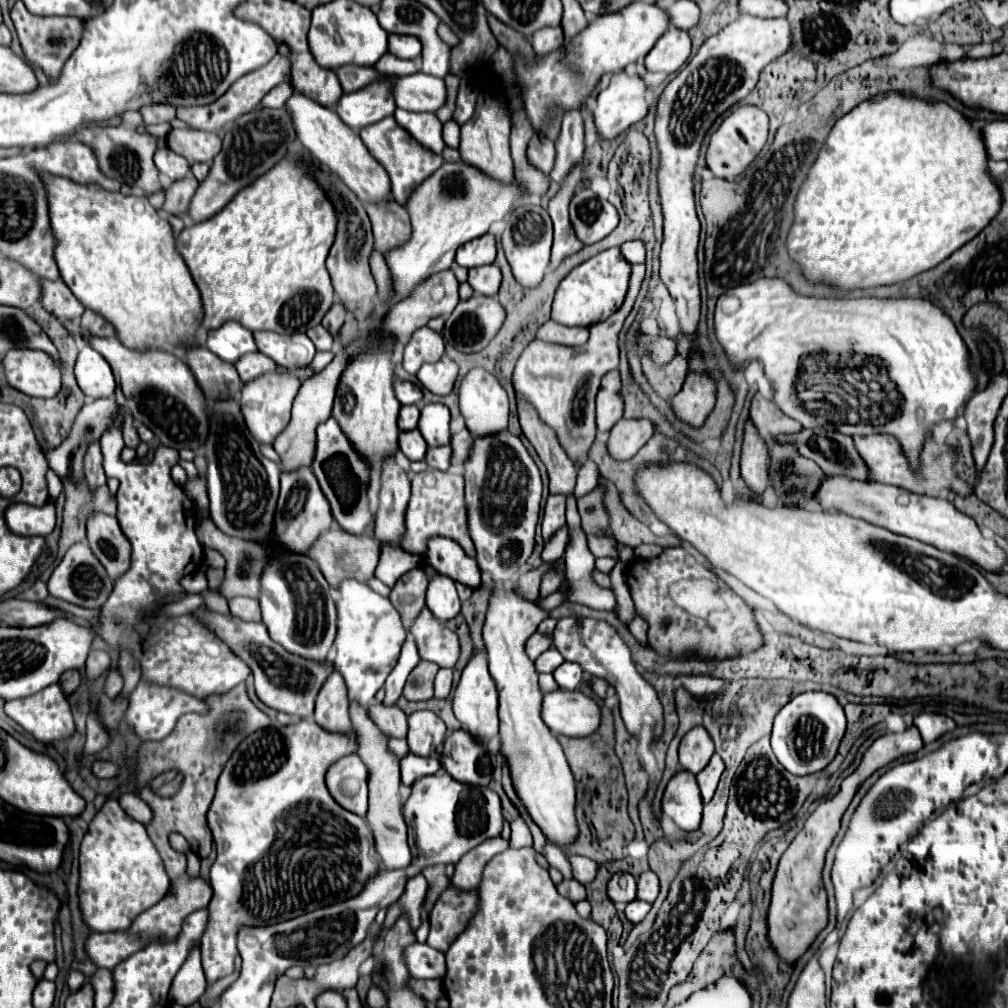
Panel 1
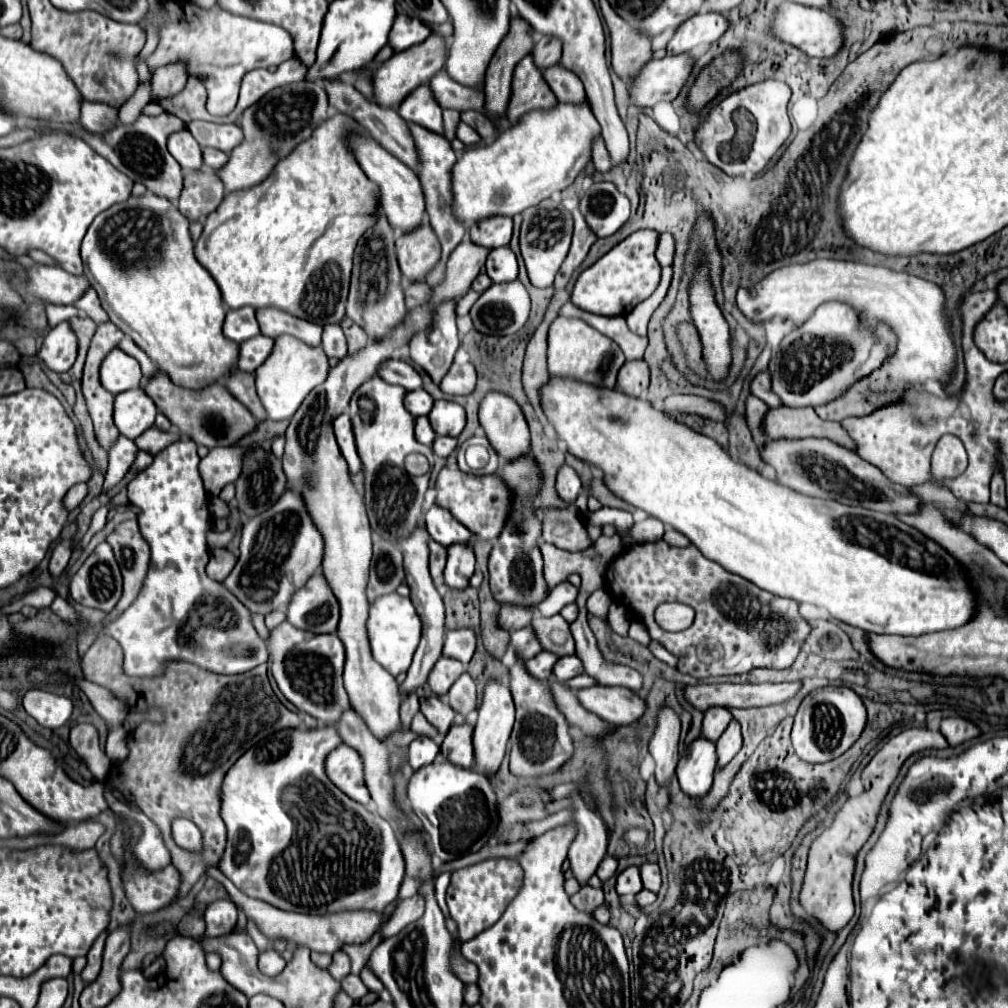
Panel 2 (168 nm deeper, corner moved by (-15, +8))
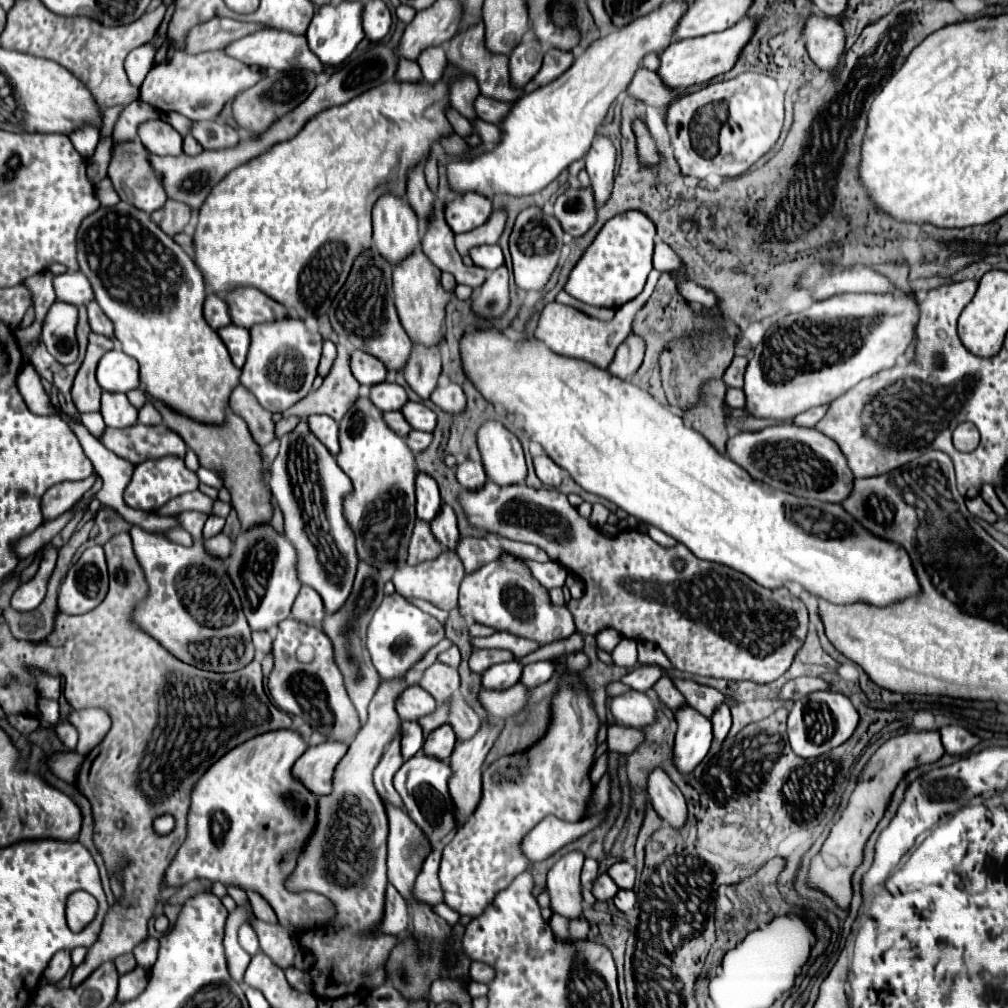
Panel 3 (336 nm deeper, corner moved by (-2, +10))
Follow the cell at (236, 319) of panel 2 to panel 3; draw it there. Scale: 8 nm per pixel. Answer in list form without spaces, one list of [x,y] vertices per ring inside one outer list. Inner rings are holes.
[[[208,295],[206,301],[204,301],[204,317],[206,317],[206,323],[218,331],[226,325],[230,325],[230,309],[228,309],[228,303],[216,295]]]

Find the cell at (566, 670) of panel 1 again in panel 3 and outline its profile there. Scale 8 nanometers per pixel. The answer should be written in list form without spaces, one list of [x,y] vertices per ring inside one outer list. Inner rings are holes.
[[[536,661],[524,667],[520,683],[524,683],[526,687],[538,687],[548,679],[552,679],[554,673],[556,673],[556,665],[552,661]]]

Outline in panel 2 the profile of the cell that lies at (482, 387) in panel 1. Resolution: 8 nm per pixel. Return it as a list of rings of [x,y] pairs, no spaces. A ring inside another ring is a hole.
[[[487,393],[479,407],[479,423],[503,463],[521,459],[531,451],[527,421],[519,405],[503,393]]]

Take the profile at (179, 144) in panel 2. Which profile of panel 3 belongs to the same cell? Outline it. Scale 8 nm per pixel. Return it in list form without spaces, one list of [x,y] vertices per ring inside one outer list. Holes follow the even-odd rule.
[[[162,119],[146,121],[138,127],[138,137],[154,155],[182,155],[182,135]]]

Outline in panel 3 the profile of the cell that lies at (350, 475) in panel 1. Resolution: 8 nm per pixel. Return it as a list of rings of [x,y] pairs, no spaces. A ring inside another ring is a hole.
[[[310,415],[308,417],[310,431],[328,447],[328,451],[336,457],[340,451],[338,445],[338,423],[328,415]]]

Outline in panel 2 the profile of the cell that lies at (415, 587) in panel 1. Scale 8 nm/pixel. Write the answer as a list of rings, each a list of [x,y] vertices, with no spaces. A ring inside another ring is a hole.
[[[429,539],[429,569],[431,569],[431,577],[437,585],[441,585],[443,579],[443,569],[445,569],[445,561],[447,561],[447,549],[441,543],[435,543],[433,539]]]

